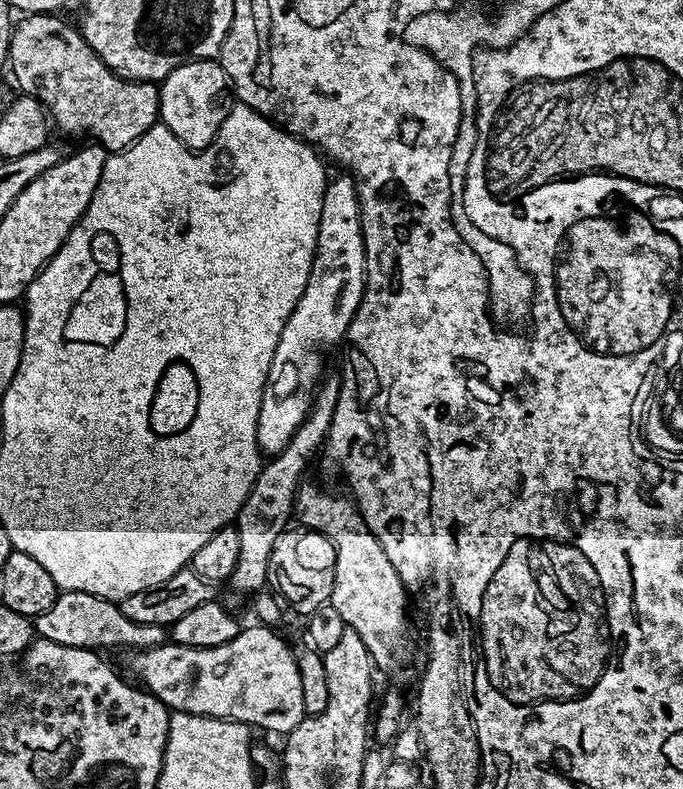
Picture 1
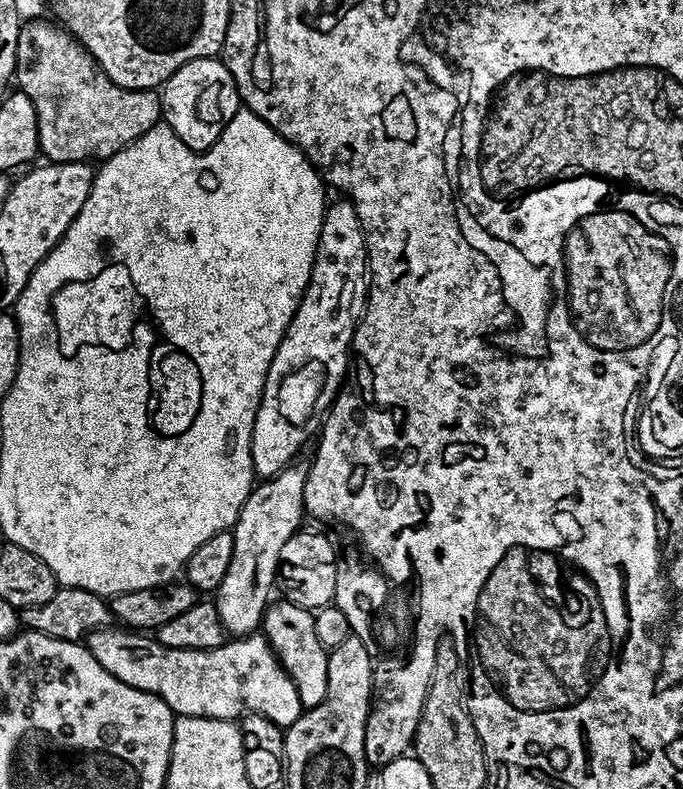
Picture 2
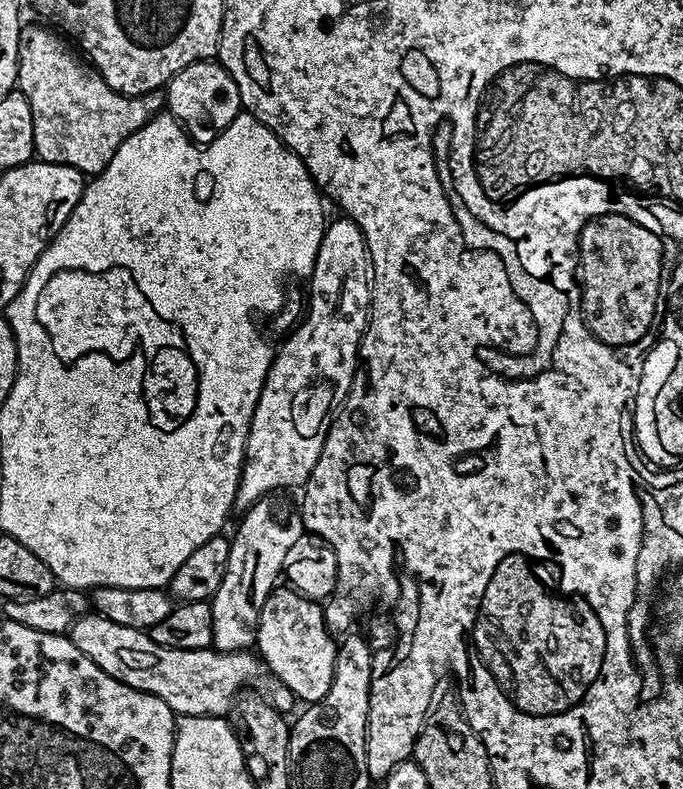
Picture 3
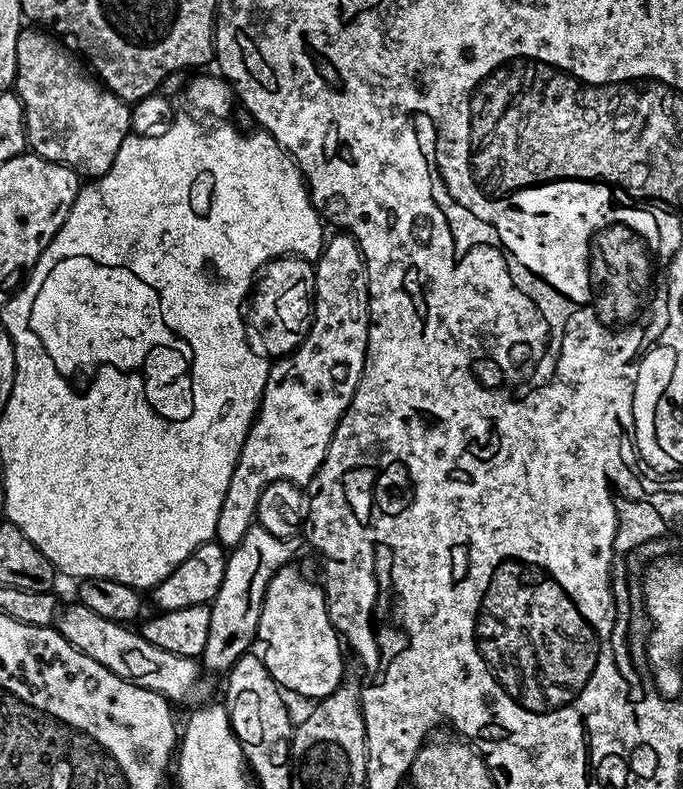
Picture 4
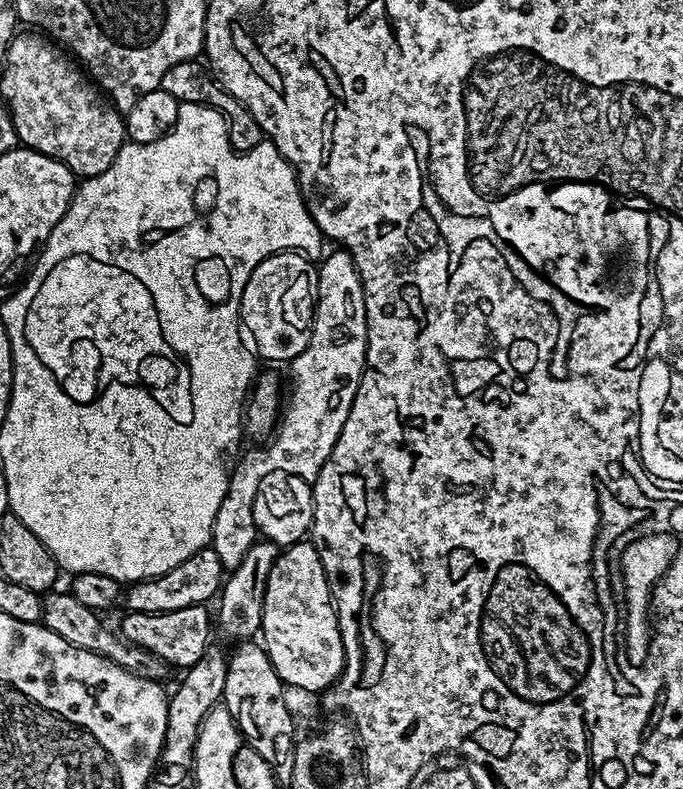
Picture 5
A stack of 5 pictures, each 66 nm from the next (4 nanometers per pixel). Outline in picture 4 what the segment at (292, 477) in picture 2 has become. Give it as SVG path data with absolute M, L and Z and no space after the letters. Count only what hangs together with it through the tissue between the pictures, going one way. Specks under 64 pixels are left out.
M254 526L244 535L242 542L228 552L226 578L210 605L210 635L202 657L205 669L227 674L238 658L249 655L251 644L257 643L258 618L262 614L262 602L270 578L279 568L293 559L291 543L259 526Z

